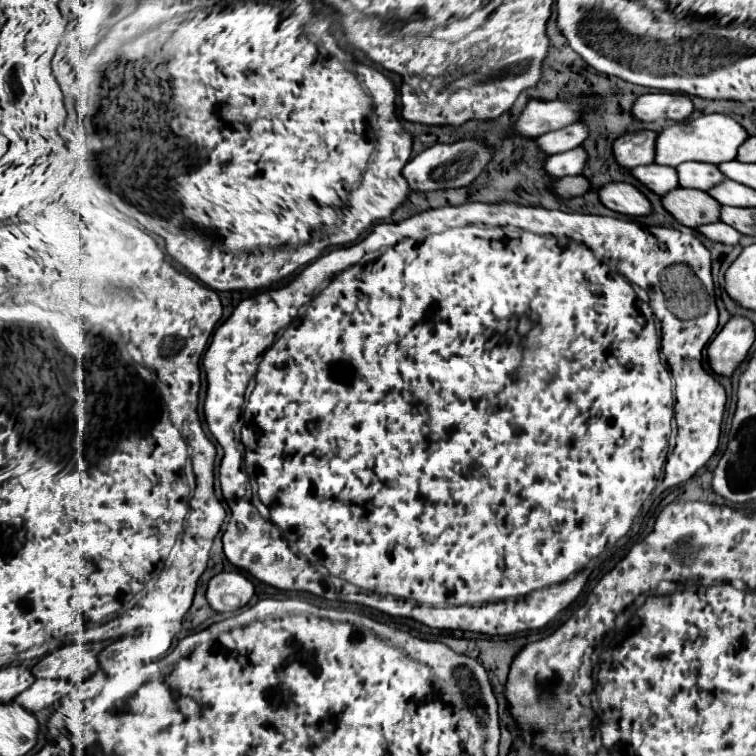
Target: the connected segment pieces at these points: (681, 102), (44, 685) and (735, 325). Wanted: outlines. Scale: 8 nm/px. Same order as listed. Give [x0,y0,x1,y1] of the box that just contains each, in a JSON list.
[[630,92,694,122],[14,680,72,714],[708,316,754,378]]

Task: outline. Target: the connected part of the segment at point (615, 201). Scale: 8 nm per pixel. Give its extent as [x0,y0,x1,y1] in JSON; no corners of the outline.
[598,182,650,216]

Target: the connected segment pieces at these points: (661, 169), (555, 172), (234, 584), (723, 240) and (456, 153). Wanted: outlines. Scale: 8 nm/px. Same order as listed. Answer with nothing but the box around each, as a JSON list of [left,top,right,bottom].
[[630,164,678,196],[544,146,588,178],[206,572,254,612],[696,222,740,244],[402,140,492,192]]

